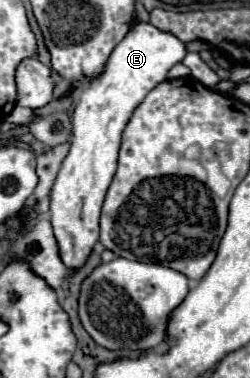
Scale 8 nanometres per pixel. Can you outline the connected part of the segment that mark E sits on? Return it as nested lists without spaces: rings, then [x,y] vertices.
[[[136,22],[130,32],[124,36],[124,40],[112,50],[104,72],[94,78],[92,82],[88,82],[88,86],[82,88],[80,100],[74,108],[74,116],[72,116],[72,140],[70,140],[70,152],[62,162],[62,168],[56,176],[56,182],[52,186],[50,192],[50,212],[52,212],[52,226],[54,226],[54,236],[58,240],[60,246],[60,256],[64,260],[64,264],[70,270],[80,268],[88,254],[92,252],[92,246],[98,242],[98,220],[100,220],[100,208],[106,196],[106,190],[112,182],[112,176],[116,172],[116,160],[118,160],[118,148],[120,148],[120,138],[122,132],[134,112],[134,108],[144,100],[144,96],[158,86],[160,82],[164,82],[168,78],[168,72],[174,64],[182,62],[186,56],[186,42],[178,40],[174,34],[170,32],[162,32],[158,28],[154,28],[150,22]]]

